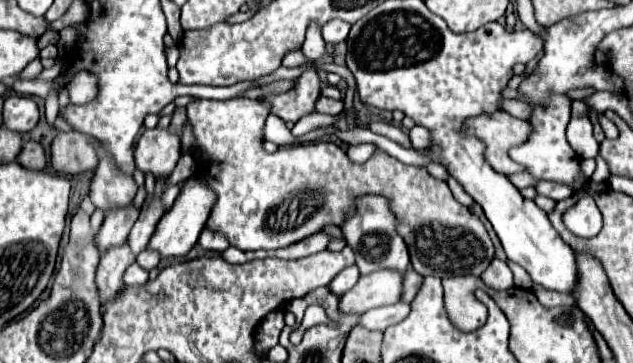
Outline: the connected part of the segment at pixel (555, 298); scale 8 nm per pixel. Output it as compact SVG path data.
M534 285L532 289L538 301L547 308L556 307L557 304L565 304L568 306L576 305L576 302L572 296L546 290L545 288L542 288L542 286L538 285Z

